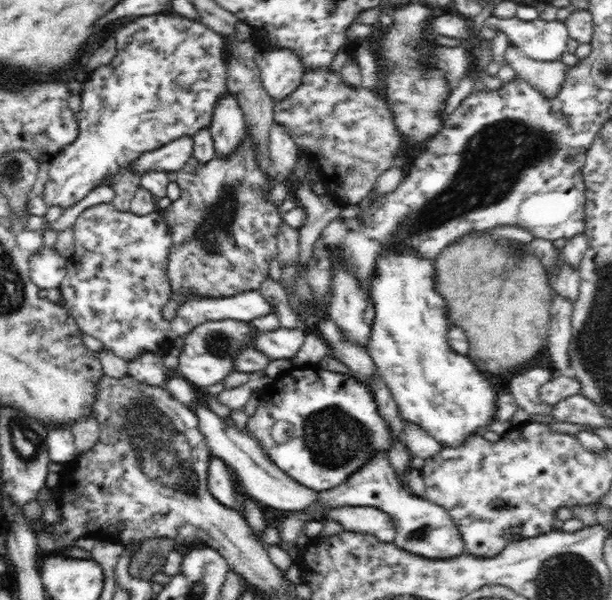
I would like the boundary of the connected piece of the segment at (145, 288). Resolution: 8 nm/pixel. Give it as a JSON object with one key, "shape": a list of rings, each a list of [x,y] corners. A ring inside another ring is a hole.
{"shape":[[[100,203],[81,212],[72,227],[75,252],[68,258],[65,277],[59,289],[63,297],[61,304],[78,324],[83,333],[97,339],[106,349],[126,362],[137,360],[146,351],[164,354],[171,343],[186,337],[195,327],[206,322],[235,319],[251,322],[259,317],[273,315],[274,307],[259,291],[243,291],[231,297],[191,296],[180,306],[174,319],[162,317],[164,306],[173,299],[173,289],[168,278],[169,252],[173,245],[169,226],[159,209],[144,216],[130,211],[119,211],[112,204]]]}

